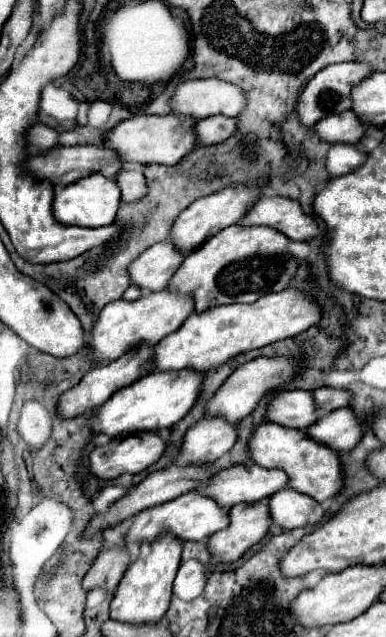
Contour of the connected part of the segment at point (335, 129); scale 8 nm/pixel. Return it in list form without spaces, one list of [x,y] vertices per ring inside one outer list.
[[[353,110],[331,114],[331,118],[319,120],[319,124],[315,124],[315,130],[321,140],[331,142],[331,144],[335,142],[357,144],[365,134],[365,126],[361,124],[359,116]]]

